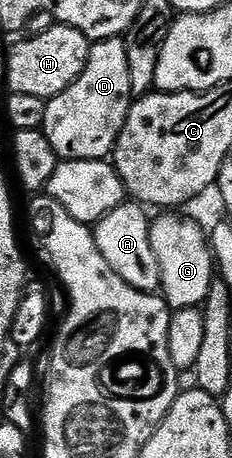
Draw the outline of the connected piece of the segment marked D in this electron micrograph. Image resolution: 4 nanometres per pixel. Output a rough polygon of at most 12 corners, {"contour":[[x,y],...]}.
{"contour":[[123,38],[46,102],[61,159],[107,160],[134,96]]}

